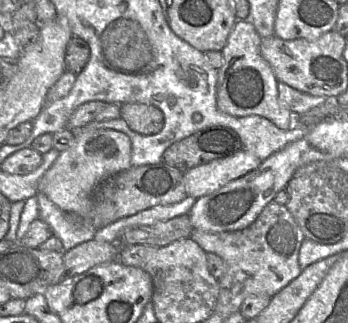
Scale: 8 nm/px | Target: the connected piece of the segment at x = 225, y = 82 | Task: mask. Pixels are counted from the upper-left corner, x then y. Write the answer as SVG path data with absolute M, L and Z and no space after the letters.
M246 19L236 21L221 50L223 65L218 69L217 107L236 117L259 115L270 120L279 129L288 130L296 124L296 118L280 100L278 80L260 54L261 40L255 27Z

